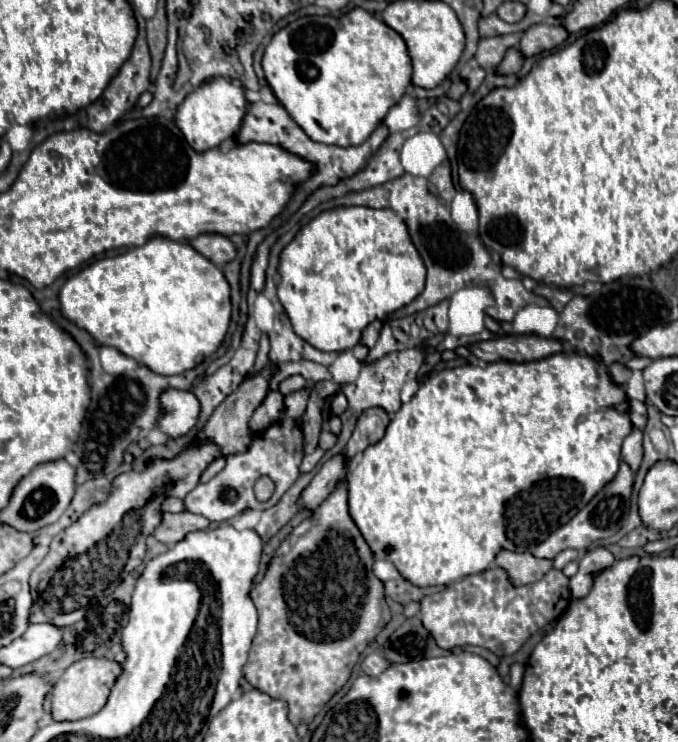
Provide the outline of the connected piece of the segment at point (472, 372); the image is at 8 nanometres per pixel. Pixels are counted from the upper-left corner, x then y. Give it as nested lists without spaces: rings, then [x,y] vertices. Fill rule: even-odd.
[[[552,354],[536,362],[532,360],[518,364],[518,362],[498,360],[488,364],[486,368],[460,366],[460,368],[442,370],[430,376],[410,398],[410,402],[402,404],[402,408],[392,416],[386,428],[386,436],[380,442],[368,446],[358,458],[358,462],[350,466],[346,476],[350,516],[354,518],[364,540],[372,548],[374,556],[378,560],[394,562],[398,572],[416,586],[450,584],[458,578],[484,572],[488,566],[492,566],[496,552],[500,550],[526,552],[532,546],[540,544],[556,528],[572,520],[572,516],[578,510],[582,510],[596,496],[596,492],[600,492],[608,482],[612,482],[620,466],[622,440],[632,432],[630,416],[620,408],[630,408],[626,388],[616,386],[612,382],[608,368],[598,356],[594,358],[582,354]]]

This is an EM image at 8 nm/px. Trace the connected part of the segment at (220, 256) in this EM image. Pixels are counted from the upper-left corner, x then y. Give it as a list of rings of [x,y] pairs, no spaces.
[[[202,234],[194,240],[190,240],[190,244],[208,260],[212,260],[216,266],[224,266],[228,262],[232,262],[236,258],[236,248],[230,242],[230,238],[222,236],[222,234]]]

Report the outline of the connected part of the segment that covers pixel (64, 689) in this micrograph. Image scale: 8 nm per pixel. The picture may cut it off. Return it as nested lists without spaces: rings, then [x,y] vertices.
[[[84,658],[84,660],[74,662],[60,676],[60,680],[54,682],[54,686],[52,686],[52,718],[58,722],[60,720],[82,720],[82,718],[88,718],[88,716],[100,712],[100,708],[108,700],[108,692],[110,692],[116,676],[120,676],[120,664],[116,664],[114,660]]]

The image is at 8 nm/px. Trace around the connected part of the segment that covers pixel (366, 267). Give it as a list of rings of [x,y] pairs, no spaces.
[[[364,206],[334,208],[322,212],[284,248],[280,256],[278,298],[286,308],[294,332],[324,352],[352,350],[362,330],[374,320],[386,320],[394,310],[410,304],[424,290],[424,262],[408,240],[404,222],[392,210]]]

